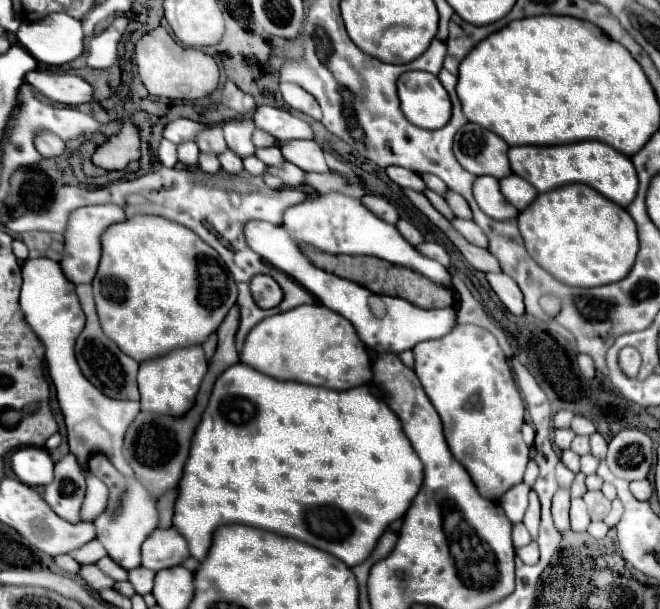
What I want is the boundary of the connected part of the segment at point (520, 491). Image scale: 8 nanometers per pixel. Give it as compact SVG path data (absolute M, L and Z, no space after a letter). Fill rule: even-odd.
M519 483L515 487L511 487L501 499L499 499L499 505L503 507L505 515L509 517L509 521L513 523L519 523L525 515L525 509L527 509L527 493L530 493L531 489L525 483Z

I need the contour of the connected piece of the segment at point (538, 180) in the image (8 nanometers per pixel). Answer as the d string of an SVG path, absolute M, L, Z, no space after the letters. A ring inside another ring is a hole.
M579 141L579 143L567 143L567 145L519 145L509 149L509 161L515 175L527 179L539 193L557 189L567 183L587 183L607 199L619 203L621 207L627 207L639 187L637 171L631 163L631 159L601 141Z

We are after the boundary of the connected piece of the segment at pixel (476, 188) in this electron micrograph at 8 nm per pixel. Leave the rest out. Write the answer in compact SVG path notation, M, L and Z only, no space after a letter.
M477 177L473 185L473 195L479 209L493 219L513 219L519 211L503 197L499 189L499 179L495 177Z

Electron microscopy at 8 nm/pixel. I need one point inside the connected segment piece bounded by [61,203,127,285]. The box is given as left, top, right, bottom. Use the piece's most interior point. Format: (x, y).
(86, 225)

